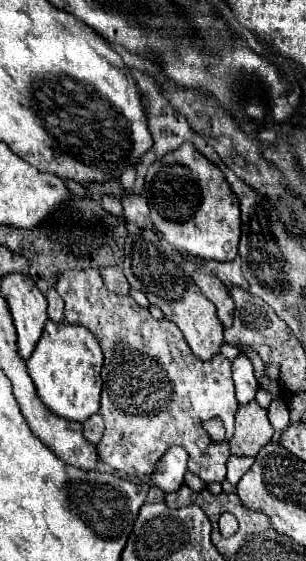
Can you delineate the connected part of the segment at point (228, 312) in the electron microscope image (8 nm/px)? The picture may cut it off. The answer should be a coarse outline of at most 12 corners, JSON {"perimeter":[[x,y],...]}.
{"perimeter":[[195,270],[193,280],[217,306],[223,326],[233,324],[235,302],[215,274]]}

